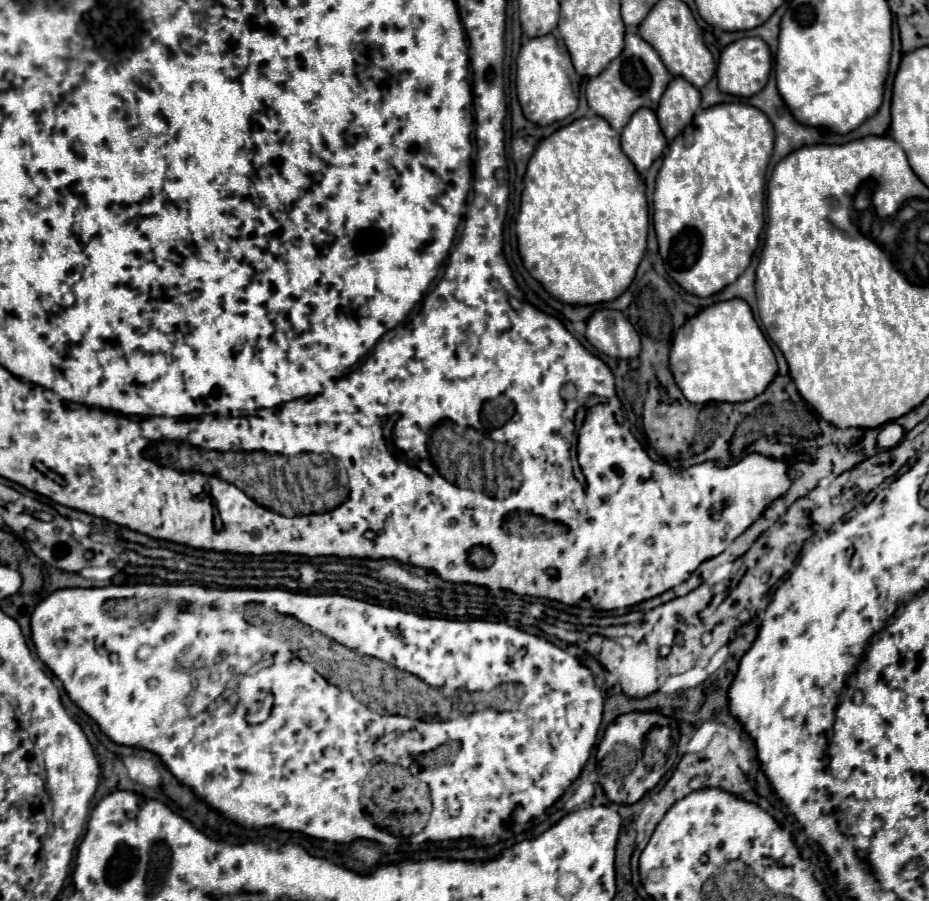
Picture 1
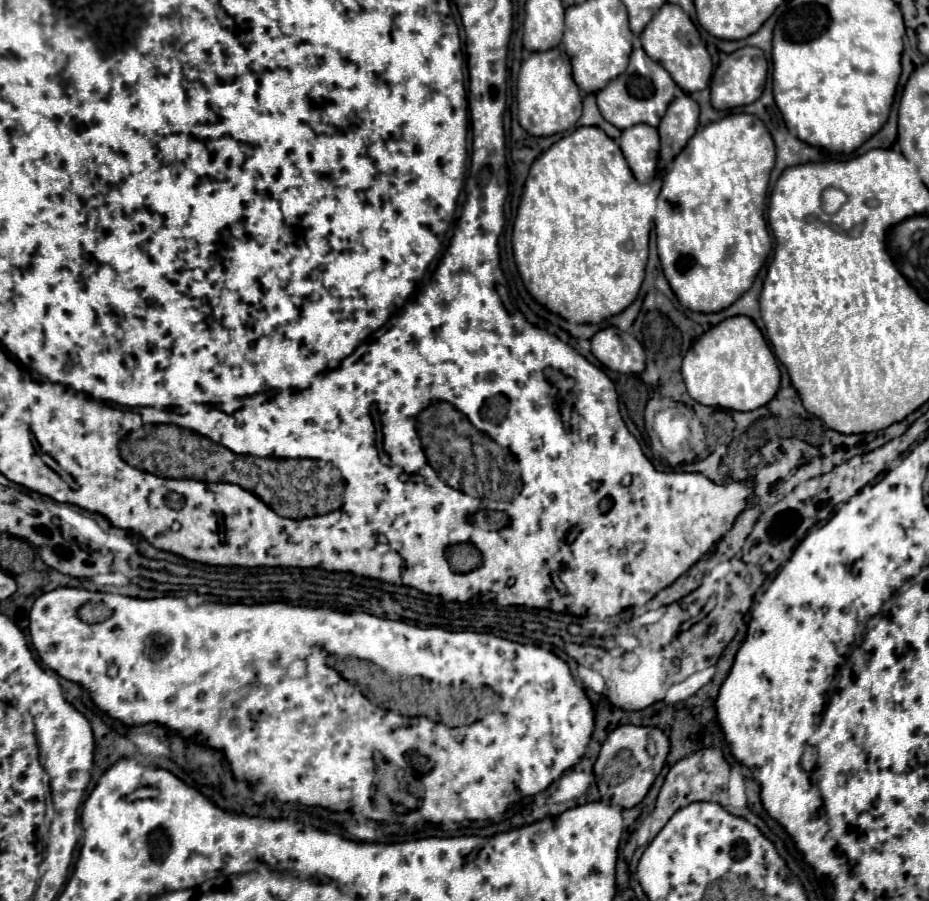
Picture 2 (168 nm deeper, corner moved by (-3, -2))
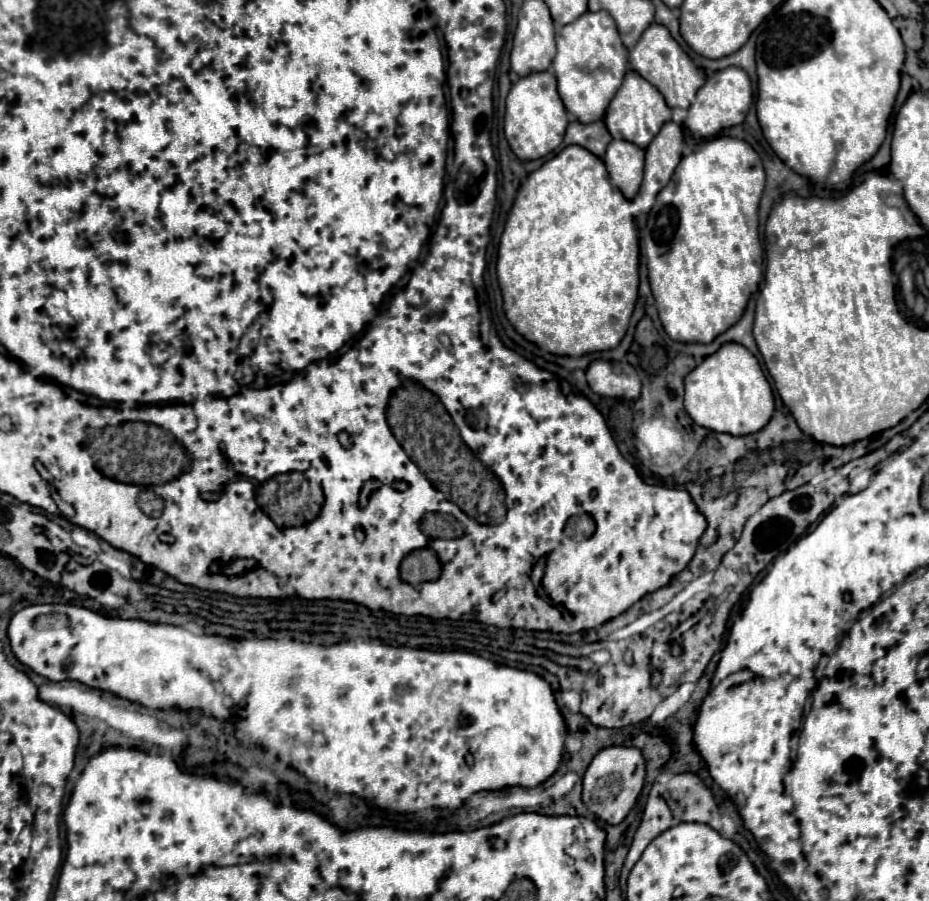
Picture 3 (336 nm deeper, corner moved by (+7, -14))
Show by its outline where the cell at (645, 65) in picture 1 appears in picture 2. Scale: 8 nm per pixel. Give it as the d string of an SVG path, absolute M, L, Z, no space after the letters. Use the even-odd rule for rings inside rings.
M634 48L628 68L620 76L616 76L612 82L608 82L602 90L596 92L596 104L604 120L614 124L618 130L626 130L640 122L658 126L676 90L678 86L670 78L670 74L658 62L648 58L648 54L642 48Z

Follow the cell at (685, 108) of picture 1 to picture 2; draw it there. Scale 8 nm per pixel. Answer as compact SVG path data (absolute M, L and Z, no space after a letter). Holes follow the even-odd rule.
M678 92L670 102L664 118L660 120L660 164L670 164L676 154L686 146L698 126L700 106L698 102L686 94Z

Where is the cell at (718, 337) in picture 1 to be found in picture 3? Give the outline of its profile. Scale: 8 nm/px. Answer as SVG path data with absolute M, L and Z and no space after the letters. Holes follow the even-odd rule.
M734 342L724 344L716 354L704 358L686 378L684 408L690 418L708 430L724 432L732 436L746 436L762 430L774 414L774 394L762 372L756 356Z

